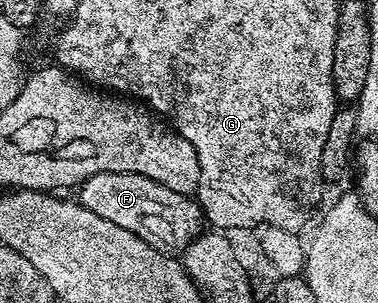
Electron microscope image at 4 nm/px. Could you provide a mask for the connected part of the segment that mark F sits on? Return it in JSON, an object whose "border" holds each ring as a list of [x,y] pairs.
{"border":[[[143,174],[91,175],[82,181],[76,193],[76,200],[87,211],[95,211],[95,215],[115,223],[115,227],[123,227],[136,237],[146,237],[169,251],[184,250],[186,245],[190,245],[203,232],[201,206],[192,196],[176,193],[162,182],[156,182]]]}

